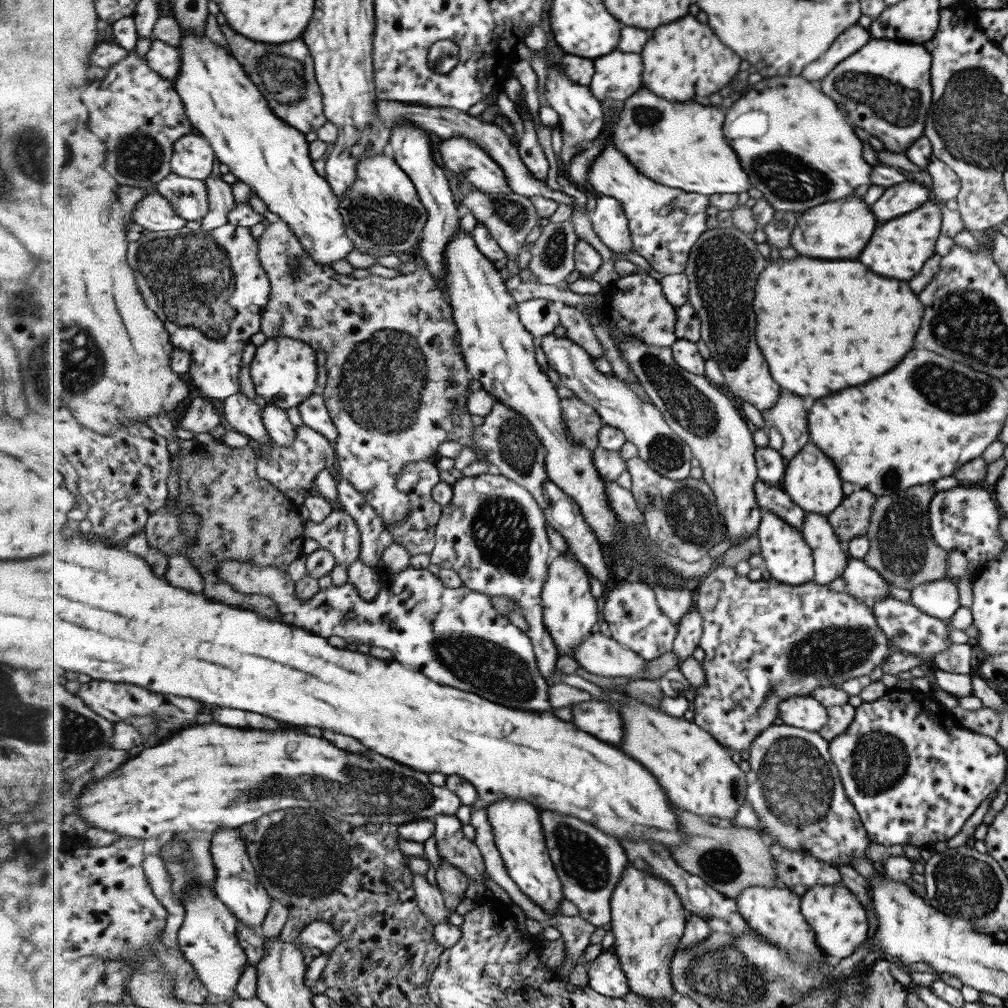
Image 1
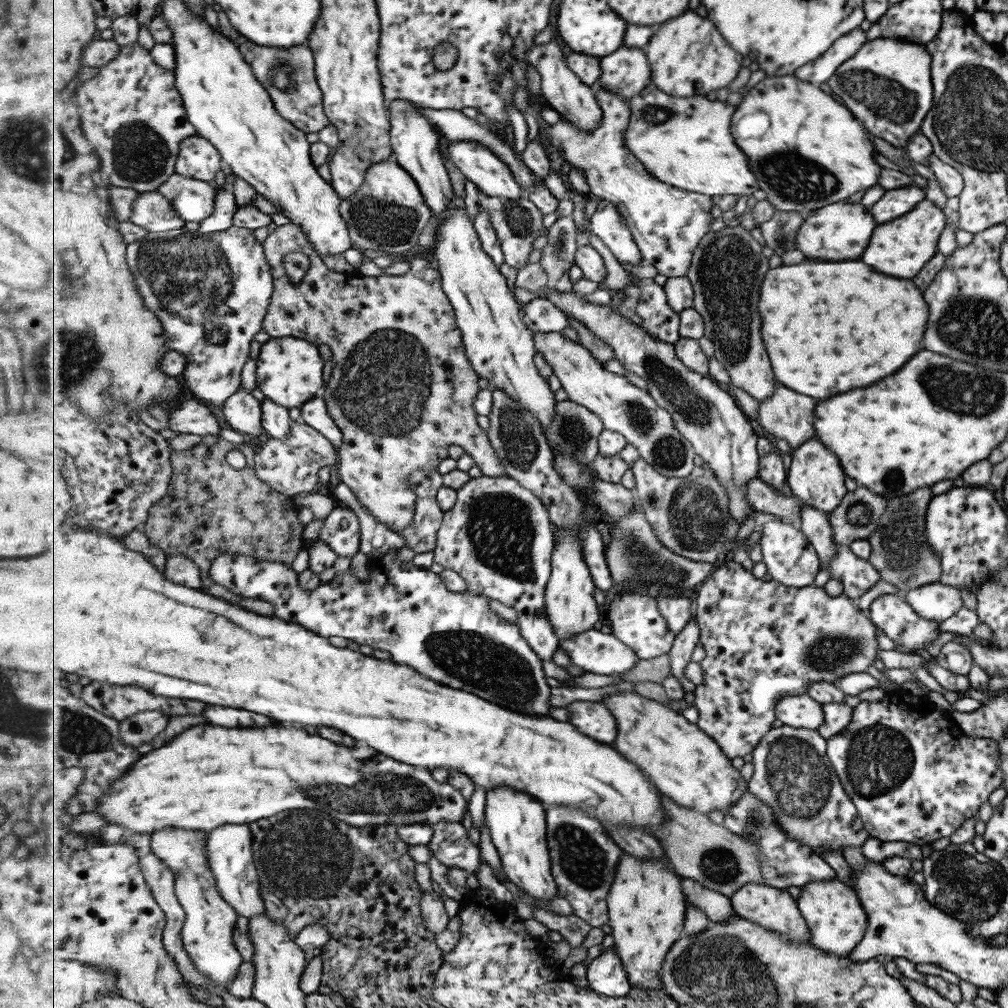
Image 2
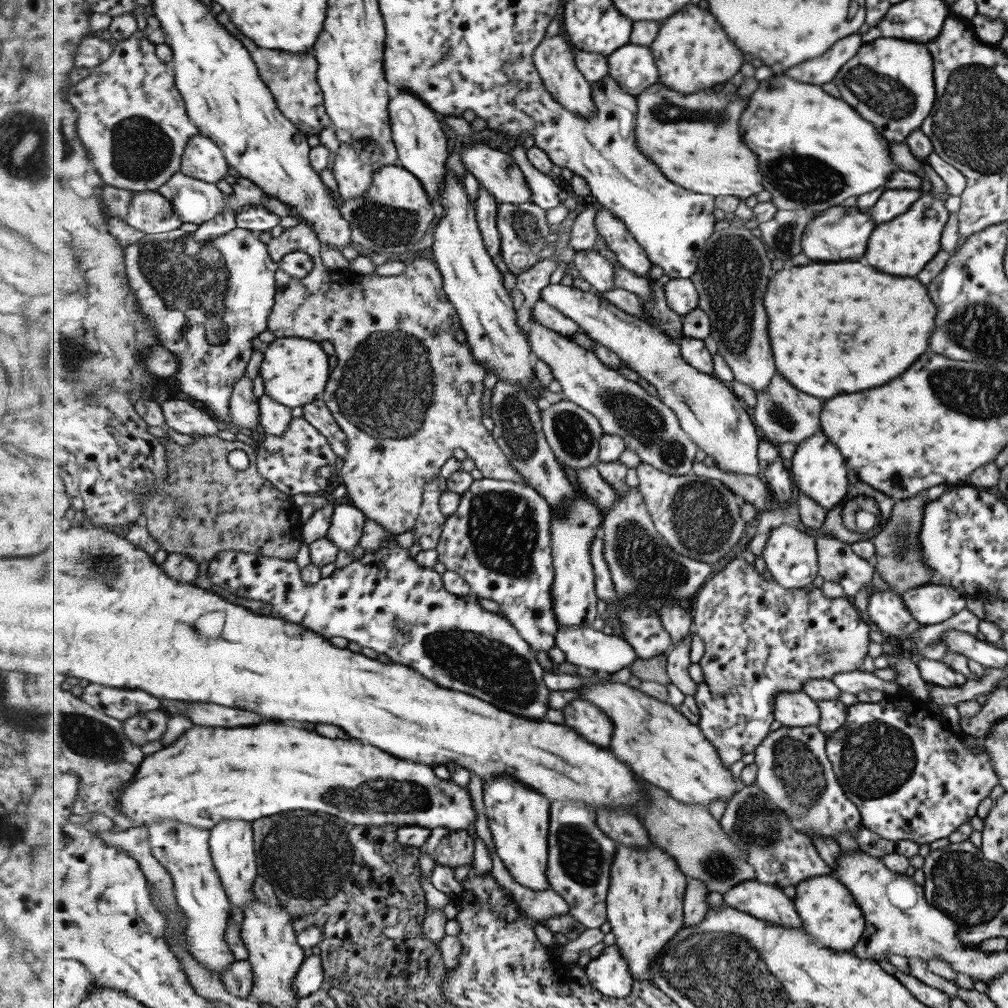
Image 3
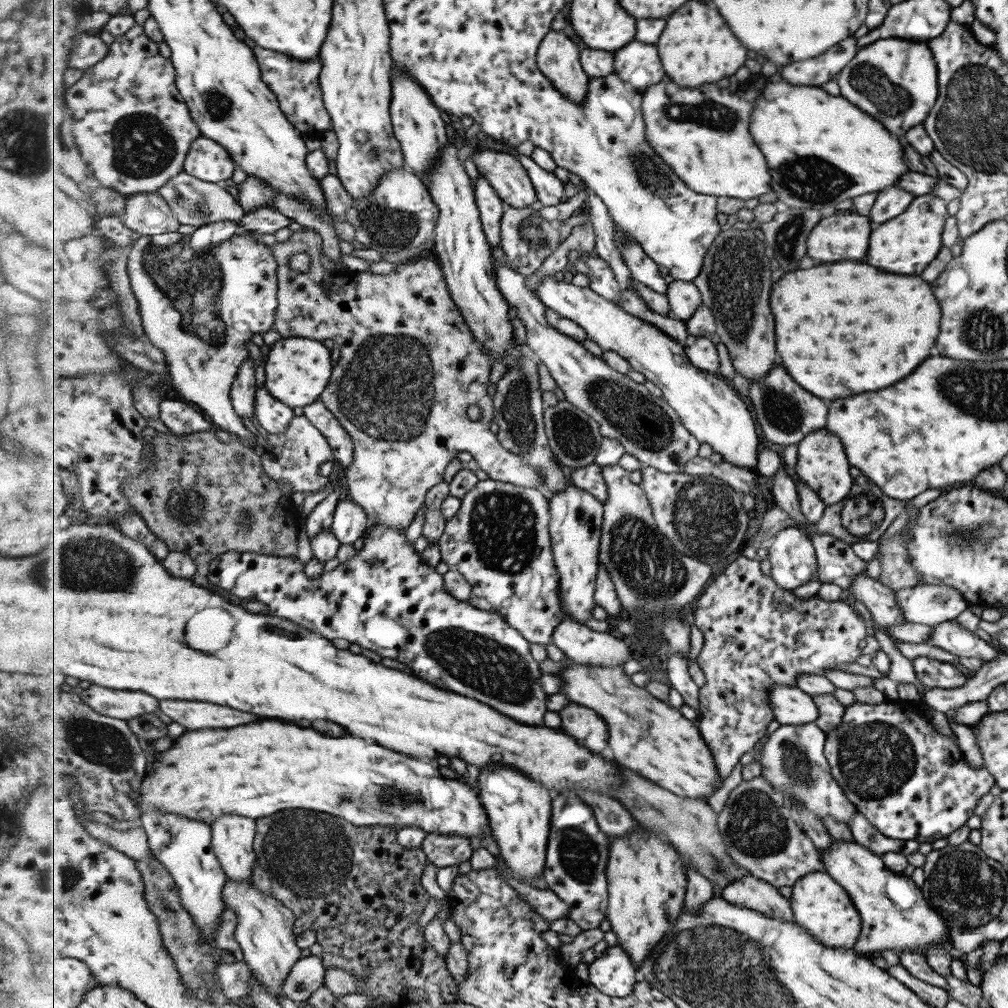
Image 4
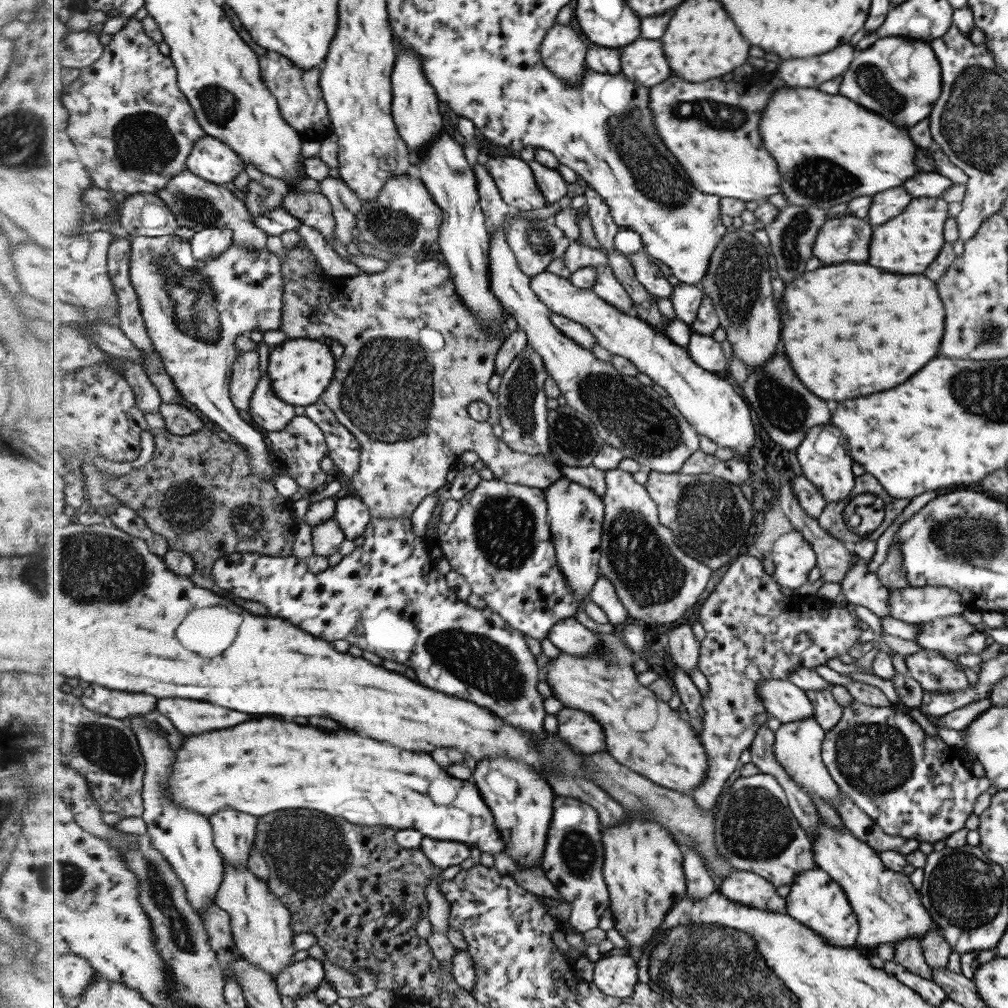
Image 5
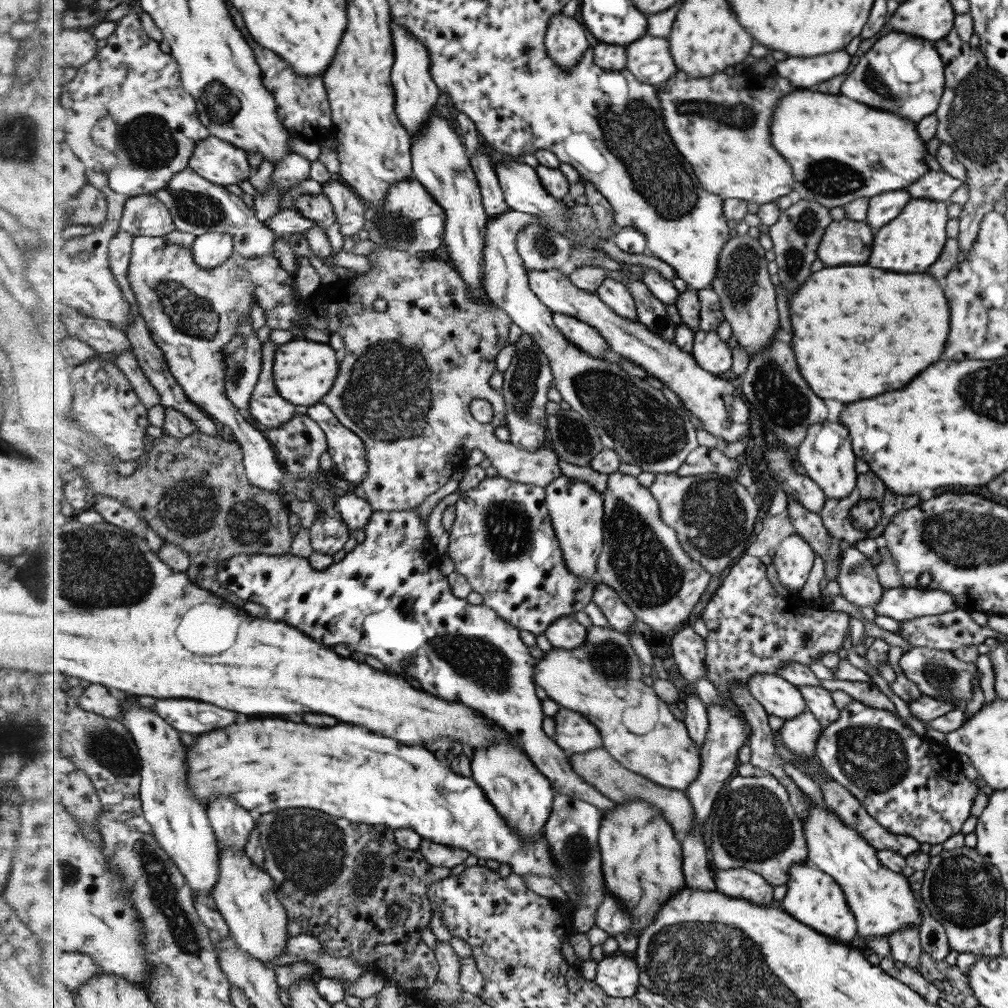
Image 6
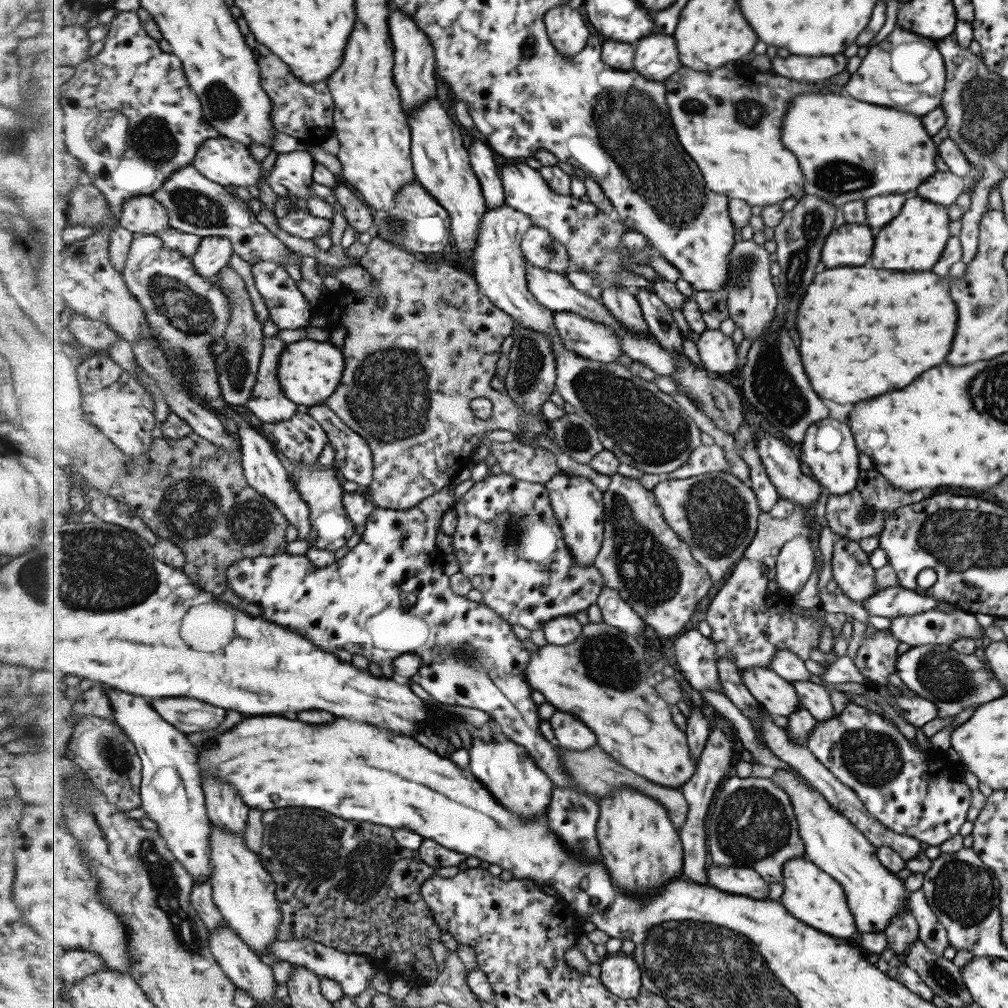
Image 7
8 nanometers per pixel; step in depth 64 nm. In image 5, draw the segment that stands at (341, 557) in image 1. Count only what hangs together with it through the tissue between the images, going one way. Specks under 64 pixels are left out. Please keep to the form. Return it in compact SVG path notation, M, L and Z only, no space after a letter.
M357 496L338 499L335 517L347 540L355 540L359 536L363 537L367 525L373 518L369 507Z

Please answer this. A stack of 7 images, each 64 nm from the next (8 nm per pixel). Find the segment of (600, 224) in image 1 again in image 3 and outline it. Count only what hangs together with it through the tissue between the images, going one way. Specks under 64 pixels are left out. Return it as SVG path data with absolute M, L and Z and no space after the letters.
M601 209L596 214L596 225L598 228L598 233L604 236L607 246L616 254L618 262L622 264L623 267L627 268L631 272L638 274L640 277L655 281L656 279L649 278L649 270L654 264L650 259L650 256L645 252L645 249L639 241L633 236L632 232L626 227L626 224L611 210L611 209Z

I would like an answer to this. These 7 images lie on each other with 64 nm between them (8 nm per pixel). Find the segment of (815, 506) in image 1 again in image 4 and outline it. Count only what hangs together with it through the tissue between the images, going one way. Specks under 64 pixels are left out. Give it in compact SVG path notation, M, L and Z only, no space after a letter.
M817 430L808 434L797 447L798 461L796 469L792 471L793 476L806 482L811 490L822 499L825 506L844 501L849 497L851 485L853 484L854 472L847 460L842 442L836 434L831 434L830 430Z

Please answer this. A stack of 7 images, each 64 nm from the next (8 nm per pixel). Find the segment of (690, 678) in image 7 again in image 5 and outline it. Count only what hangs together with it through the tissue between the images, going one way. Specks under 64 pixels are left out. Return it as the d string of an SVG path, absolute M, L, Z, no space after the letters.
M682 623L671 626L668 636L673 662L681 665L690 674L698 667L702 647L692 626Z

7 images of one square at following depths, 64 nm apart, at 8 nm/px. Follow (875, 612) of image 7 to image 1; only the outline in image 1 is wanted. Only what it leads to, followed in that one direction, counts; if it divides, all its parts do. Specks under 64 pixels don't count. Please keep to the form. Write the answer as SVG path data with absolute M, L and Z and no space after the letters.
M945 578L918 584L910 590L909 602L912 606L944 622L955 613L960 606L959 601L956 584Z

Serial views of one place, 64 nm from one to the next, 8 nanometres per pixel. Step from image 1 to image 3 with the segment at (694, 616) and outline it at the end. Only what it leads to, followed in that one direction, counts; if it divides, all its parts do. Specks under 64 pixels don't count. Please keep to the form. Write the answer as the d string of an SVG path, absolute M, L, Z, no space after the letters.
M693 628L691 632L674 645L672 651L668 654L668 667L671 683L679 687L687 696L697 694L700 685L691 678L689 669L692 665L691 649L694 637Z

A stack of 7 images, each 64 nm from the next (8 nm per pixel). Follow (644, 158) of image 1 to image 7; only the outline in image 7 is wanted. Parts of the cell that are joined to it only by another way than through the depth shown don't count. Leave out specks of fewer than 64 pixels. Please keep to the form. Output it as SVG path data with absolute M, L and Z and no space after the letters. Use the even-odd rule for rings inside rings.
M683 65L664 83L667 89L667 104L670 106L671 118L679 134L679 140L683 142L683 148L695 158L707 180L707 186L713 192L726 194L730 199L746 200L751 206L766 207L781 204L783 200L791 197L799 200L806 194L803 188L805 178L799 159L781 142L781 122L789 108L789 102L805 92L848 96L844 84L849 80L850 74L846 69L821 82L799 82L769 70L766 73L759 72L759 80L757 76L753 80L749 73L741 72L739 69L731 71L722 66L715 68L713 72L701 72ZM828 82L832 84L832 89L822 87ZM743 110L751 110L751 114ZM745 118L751 118L751 122L747 122Z

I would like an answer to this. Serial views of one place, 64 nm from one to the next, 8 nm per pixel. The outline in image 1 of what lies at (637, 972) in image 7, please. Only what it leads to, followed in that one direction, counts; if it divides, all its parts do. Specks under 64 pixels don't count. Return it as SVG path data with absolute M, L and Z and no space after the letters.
M603 951L587 965L588 983L593 990L613 998L623 998L632 990L622 962L612 951Z

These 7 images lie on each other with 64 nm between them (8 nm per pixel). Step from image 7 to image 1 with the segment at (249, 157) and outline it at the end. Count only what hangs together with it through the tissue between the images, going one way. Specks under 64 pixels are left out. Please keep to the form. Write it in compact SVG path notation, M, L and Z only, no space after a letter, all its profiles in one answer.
M187 135L179 139L174 147L171 159L173 173L203 181L212 175L216 154L207 137Z

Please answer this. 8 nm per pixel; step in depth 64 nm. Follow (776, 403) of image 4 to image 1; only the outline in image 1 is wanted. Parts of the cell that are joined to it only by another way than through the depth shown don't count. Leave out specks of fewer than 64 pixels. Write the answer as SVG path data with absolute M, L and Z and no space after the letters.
M781 394L779 403L762 413L765 424L776 427L783 438L782 456L790 462L810 443L808 412L801 396Z

